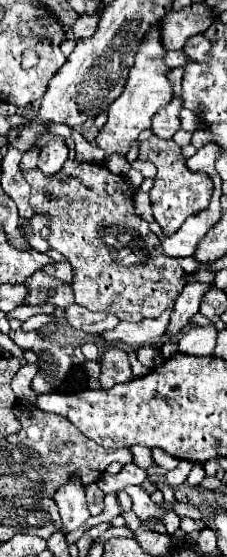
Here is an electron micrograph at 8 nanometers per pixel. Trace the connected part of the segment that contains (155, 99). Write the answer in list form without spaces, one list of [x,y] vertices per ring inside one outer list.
[[[161,22],[153,24],[149,28],[149,32],[145,34],[137,54],[135,54],[135,64],[129,70],[129,78],[127,84],[123,88],[123,94],[111,102],[109,110],[107,110],[107,124],[99,130],[97,134],[97,146],[109,156],[109,154],[121,154],[125,156],[129,152],[129,144],[139,136],[141,130],[151,126],[151,118],[155,116],[155,112],[165,106],[167,102],[171,102],[173,98],[173,90],[171,90],[171,82],[167,80],[167,72],[169,66],[165,64],[165,48],[161,44]]]

